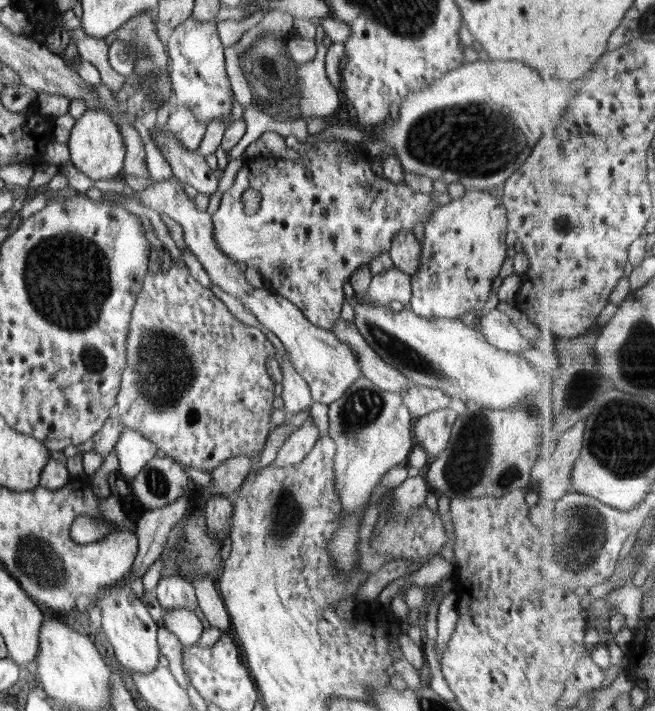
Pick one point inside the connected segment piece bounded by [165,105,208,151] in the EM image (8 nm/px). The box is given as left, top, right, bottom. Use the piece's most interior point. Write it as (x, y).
(182, 122)

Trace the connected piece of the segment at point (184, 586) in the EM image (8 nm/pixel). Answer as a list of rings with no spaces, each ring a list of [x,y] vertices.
[[[184,574],[161,578],[158,581],[155,596],[162,612],[170,612],[174,608],[196,610],[199,606],[193,582],[184,578]]]

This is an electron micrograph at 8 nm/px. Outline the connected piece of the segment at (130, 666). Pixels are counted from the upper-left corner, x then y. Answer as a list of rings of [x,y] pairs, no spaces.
[[[119,583],[100,588],[94,605],[100,608],[101,625],[108,637],[107,649],[114,655],[118,669],[126,677],[132,672],[152,672],[158,666],[160,656],[157,641],[160,626],[154,622],[142,600],[128,586]]]

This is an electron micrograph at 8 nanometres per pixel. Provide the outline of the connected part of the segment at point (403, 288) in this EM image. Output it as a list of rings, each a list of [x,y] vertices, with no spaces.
[[[395,267],[375,275],[368,286],[365,296],[377,306],[389,305],[390,302],[411,302],[411,277]]]

